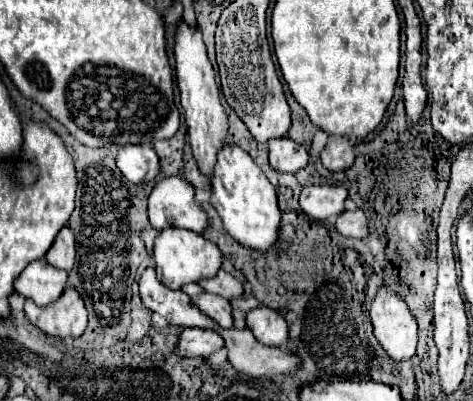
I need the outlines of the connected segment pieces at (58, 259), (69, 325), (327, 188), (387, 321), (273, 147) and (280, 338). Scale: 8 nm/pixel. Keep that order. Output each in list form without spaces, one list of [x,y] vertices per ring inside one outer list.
[[[64,226],[58,236],[54,238],[54,244],[50,246],[44,260],[60,270],[72,270],[76,258],[76,246],[74,246],[74,234],[68,226]]]
[[[66,288],[56,302],[42,308],[26,300],[24,312],[34,326],[56,338],[76,338],[88,326],[84,300],[74,288]]]
[[[324,184],[324,186],[304,186],[300,194],[302,210],[314,220],[326,220],[330,216],[342,214],[348,190],[342,184]]]
[[[382,286],[372,300],[370,320],[374,326],[374,336],[392,360],[400,362],[416,354],[418,324],[398,292]]]
[[[290,138],[272,140],[272,142],[268,142],[268,148],[270,148],[270,166],[278,172],[296,174],[298,170],[306,168],[306,164],[308,164],[306,148]]]
[[[268,306],[248,310],[246,324],[252,330],[252,334],[266,346],[282,346],[288,340],[288,326],[284,318]]]

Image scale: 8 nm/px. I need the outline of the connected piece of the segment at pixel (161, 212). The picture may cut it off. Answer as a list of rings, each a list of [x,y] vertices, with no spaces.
[[[180,176],[158,180],[148,198],[148,218],[156,230],[168,226],[204,234],[210,228],[208,214],[194,200],[194,188]]]

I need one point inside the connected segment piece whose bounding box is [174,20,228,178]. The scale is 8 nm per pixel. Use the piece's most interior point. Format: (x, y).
(207, 124)

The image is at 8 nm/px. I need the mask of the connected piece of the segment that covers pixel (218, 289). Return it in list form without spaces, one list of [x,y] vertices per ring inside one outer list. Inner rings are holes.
[[[220,270],[216,276],[212,278],[200,278],[198,284],[202,286],[204,292],[212,292],[212,294],[218,294],[218,296],[224,296],[224,298],[236,298],[236,296],[242,296],[242,284],[228,272]]]

